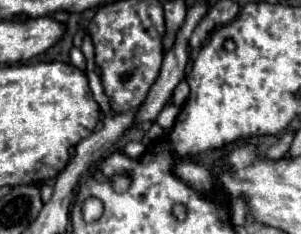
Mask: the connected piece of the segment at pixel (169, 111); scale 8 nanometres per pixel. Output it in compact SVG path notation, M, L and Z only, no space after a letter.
M168 103L159 113L156 122L163 128L168 129L171 128L178 116L178 113L181 111L181 106L173 105L172 103Z

